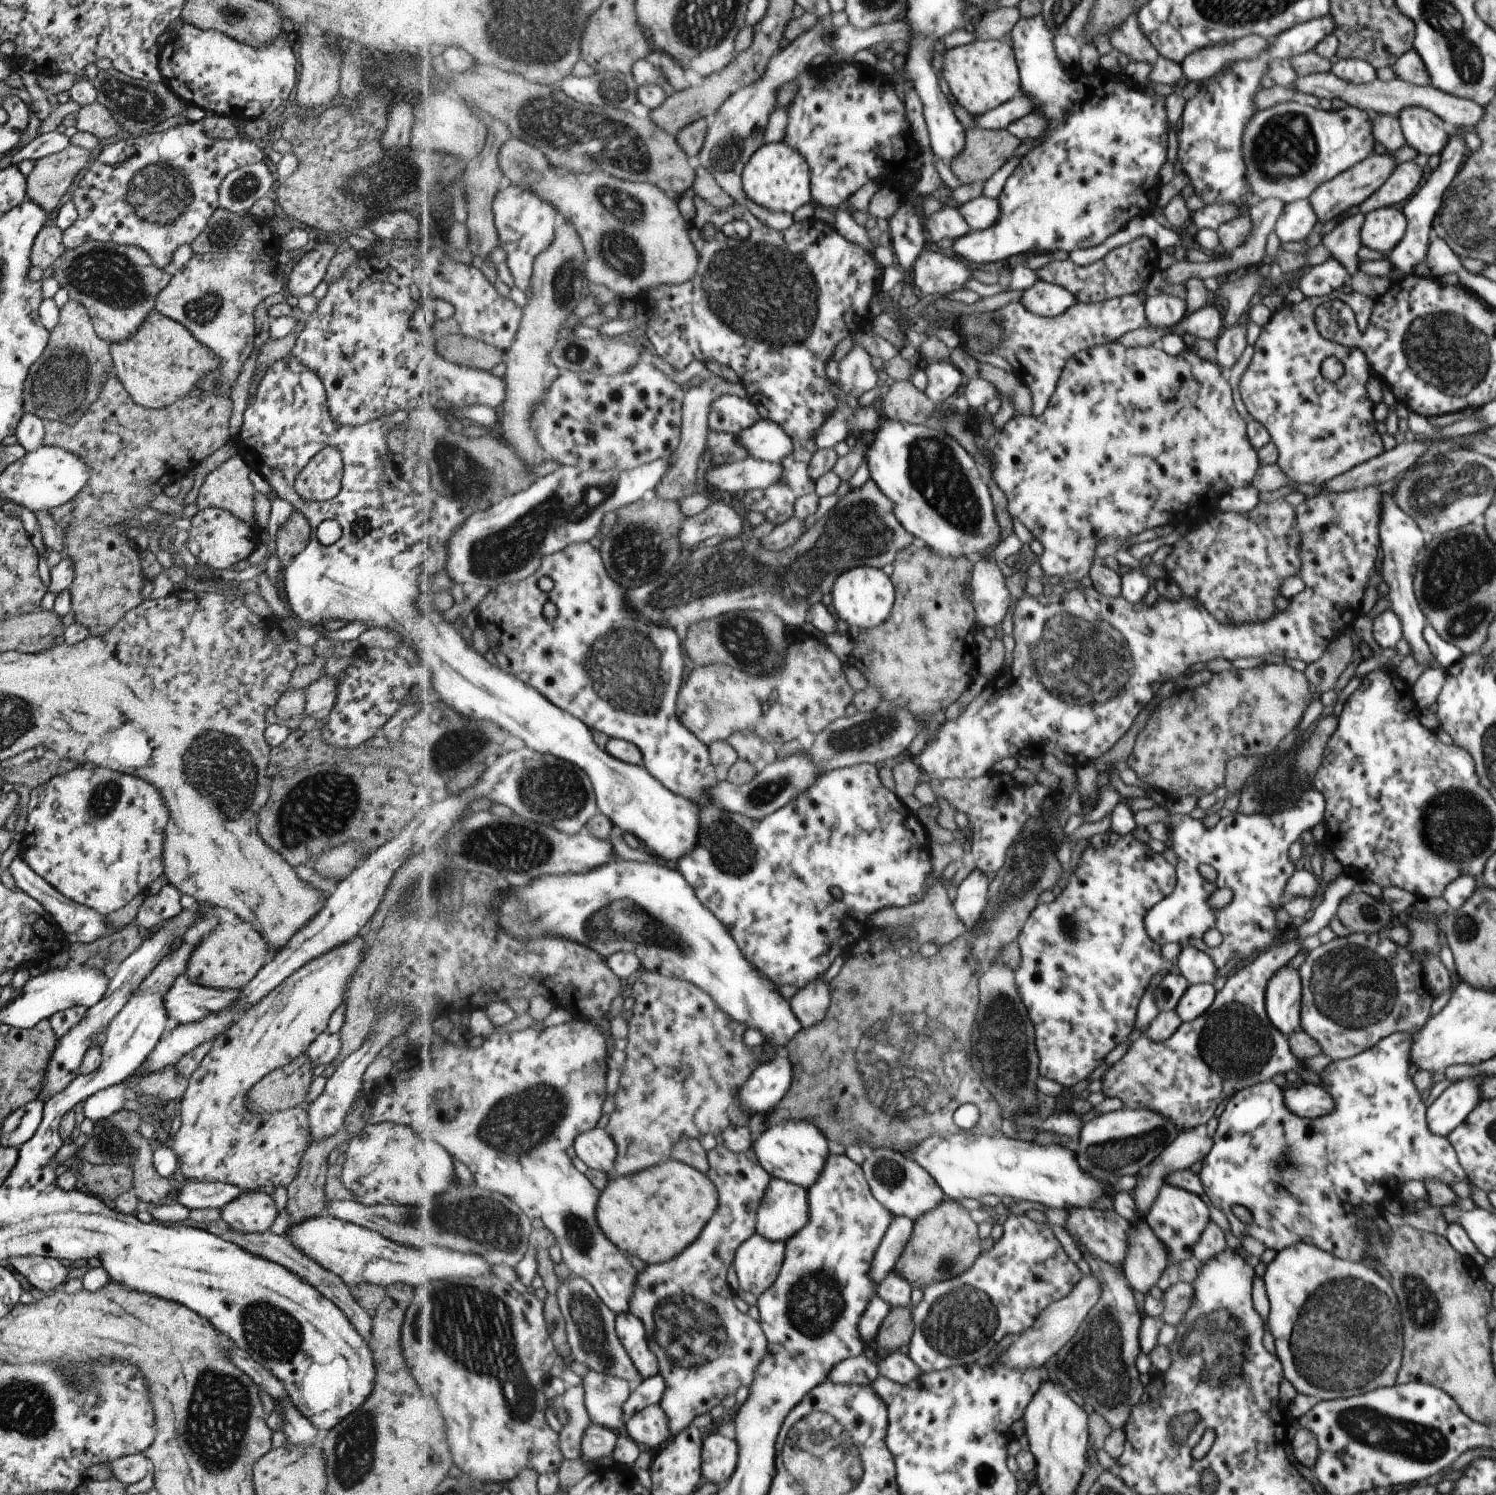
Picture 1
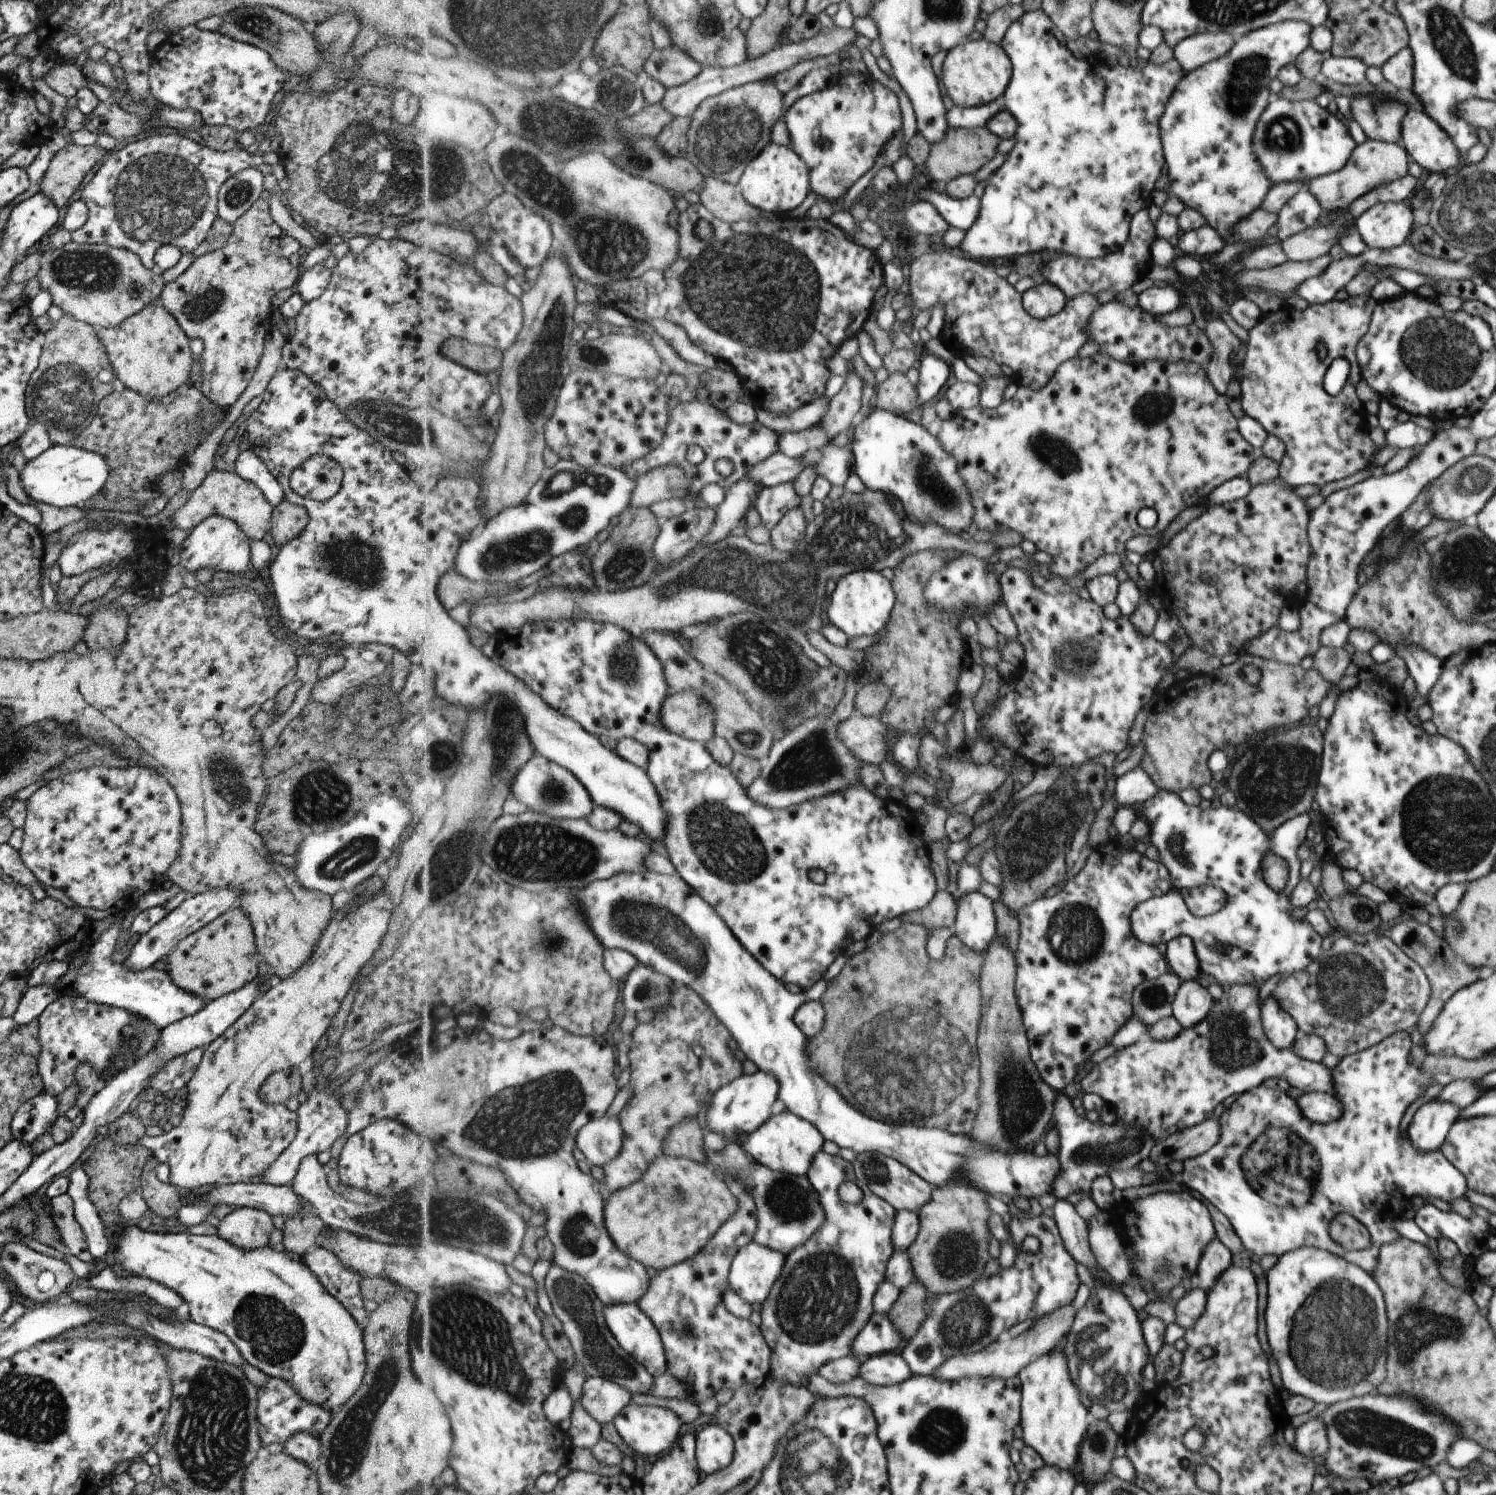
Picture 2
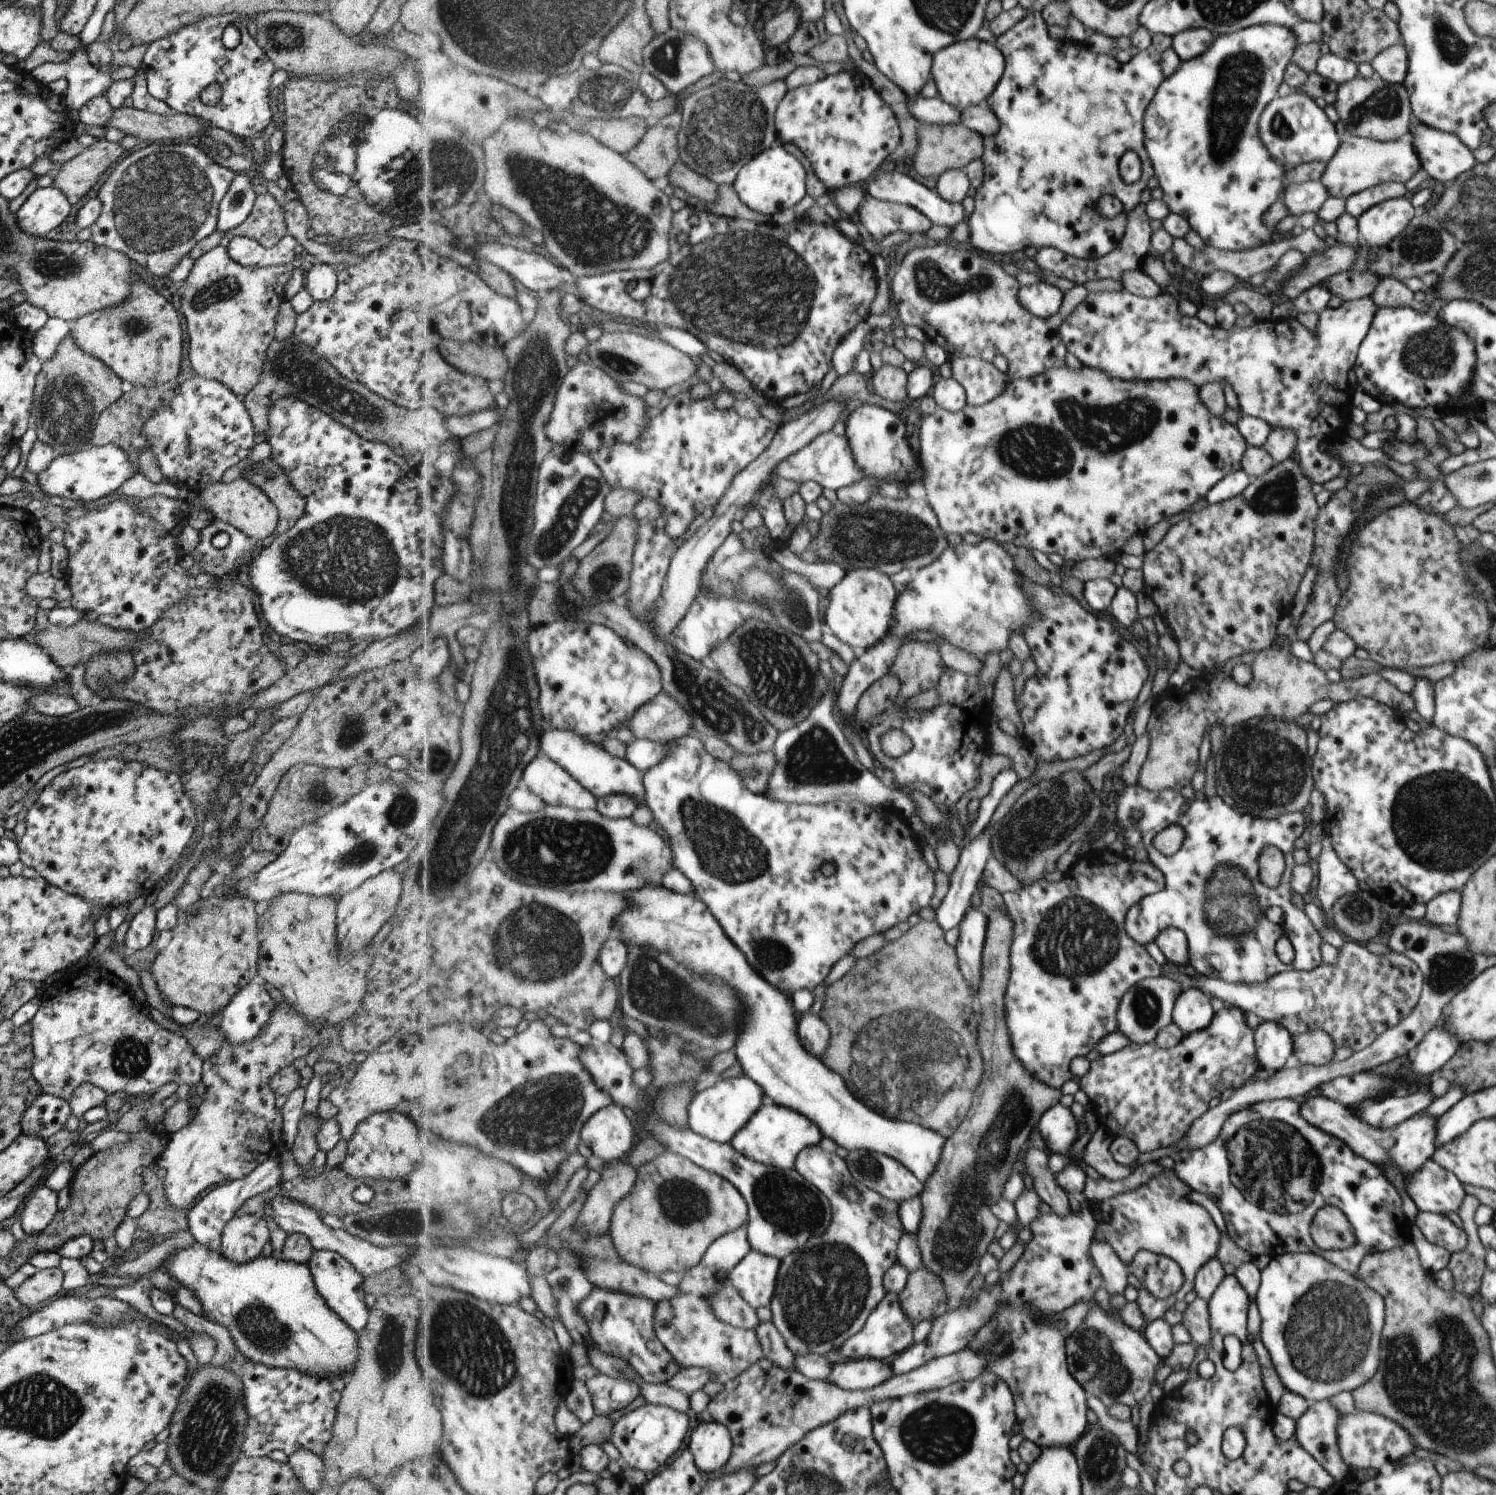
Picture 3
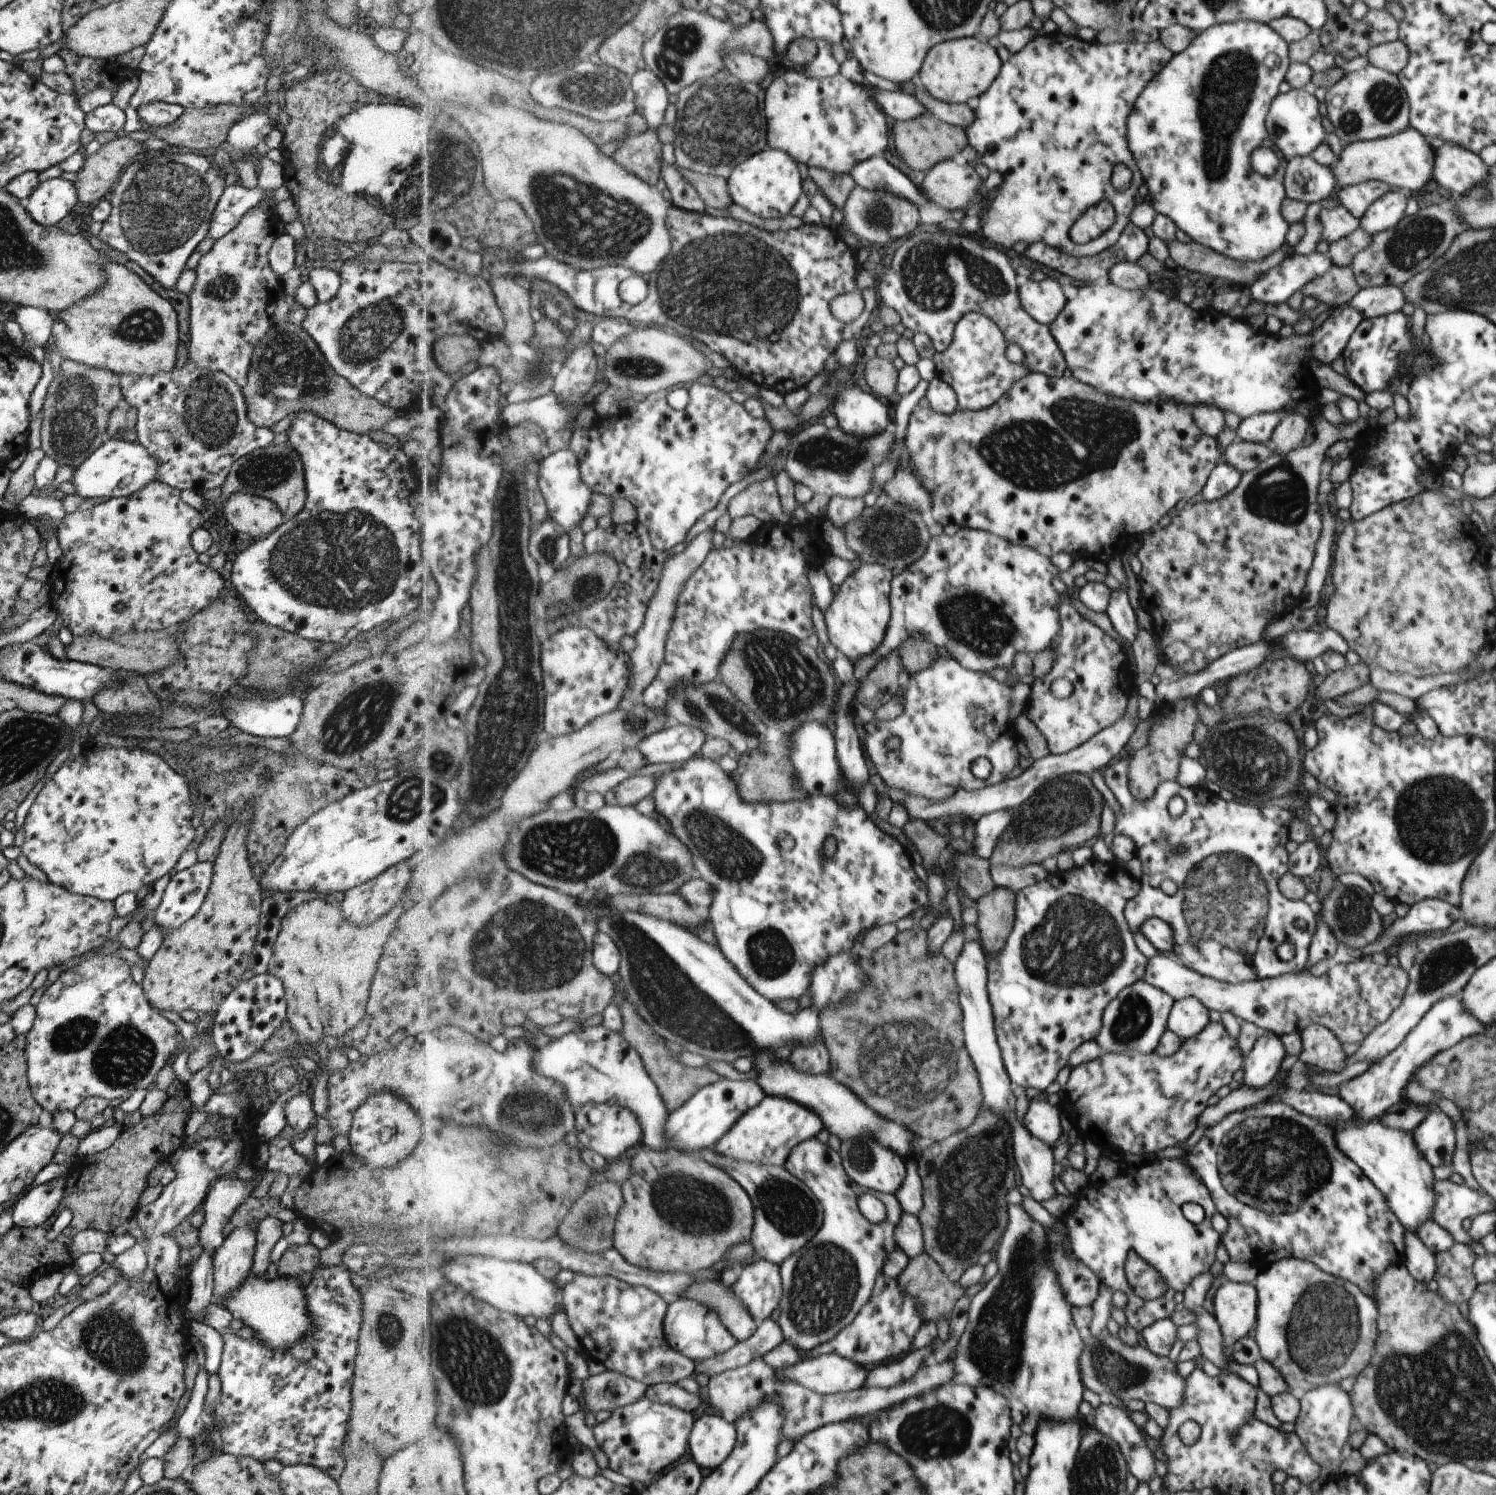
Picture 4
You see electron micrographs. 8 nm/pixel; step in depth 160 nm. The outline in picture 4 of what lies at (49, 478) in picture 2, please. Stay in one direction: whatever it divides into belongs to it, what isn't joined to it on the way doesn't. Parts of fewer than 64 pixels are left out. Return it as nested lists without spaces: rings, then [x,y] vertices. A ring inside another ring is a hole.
[[[124,439],[104,441],[86,460],[74,469],[71,479],[75,494],[82,498],[127,497],[157,480],[157,460],[140,443]]]

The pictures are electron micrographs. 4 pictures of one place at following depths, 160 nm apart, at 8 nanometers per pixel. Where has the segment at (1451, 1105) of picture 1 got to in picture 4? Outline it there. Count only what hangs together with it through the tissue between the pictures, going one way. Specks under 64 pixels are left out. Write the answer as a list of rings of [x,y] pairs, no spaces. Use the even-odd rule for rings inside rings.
[[[1371,1120],[1367,1123],[1358,1124],[1355,1122],[1333,1122],[1338,1126],[1338,1142],[1342,1144],[1341,1150],[1349,1156],[1369,1178],[1384,1192],[1389,1207],[1398,1217],[1402,1226],[1409,1231],[1415,1232],[1420,1229],[1424,1222],[1432,1219],[1434,1206],[1436,1206],[1436,1192],[1434,1192],[1433,1167],[1428,1159],[1417,1147],[1413,1134],[1407,1130],[1395,1129],[1382,1124],[1380,1120]]]

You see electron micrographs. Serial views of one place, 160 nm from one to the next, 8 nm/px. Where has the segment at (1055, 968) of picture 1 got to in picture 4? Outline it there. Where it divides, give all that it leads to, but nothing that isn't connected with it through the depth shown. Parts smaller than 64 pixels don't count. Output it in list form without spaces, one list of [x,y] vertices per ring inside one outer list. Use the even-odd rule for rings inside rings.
[[[1092,858],[1086,862],[1085,865],[1077,866],[1076,868],[1073,868],[1072,870],[1069,870],[1068,872],[1063,873],[1061,870],[1056,872],[1056,874],[1051,874],[1051,877],[1049,879],[1046,879],[1045,881],[1039,882],[1038,884],[1029,886],[1028,888],[1025,888],[1024,890],[1021,890],[1017,894],[1017,921],[1015,922],[1015,929],[1012,933],[1012,936],[1010,937],[1010,940],[1008,941],[1007,947],[1003,950],[1003,952],[1000,955],[997,955],[994,957],[994,959],[990,959],[990,954],[987,952],[987,955],[989,956],[989,991],[991,994],[991,1001],[993,1004],[993,1007],[995,1008],[995,1021],[997,1024],[997,1033],[999,1036],[999,1043],[1003,1050],[1003,1057],[1005,1058],[1006,1068],[1008,1069],[1008,1072],[1011,1074],[1012,1080],[1015,1082],[1016,1086],[1024,1086],[1025,1088],[1037,1088],[1041,1092],[1044,1090],[1048,1090],[1056,1080],[1058,1080],[1058,1076],[1060,1076],[1060,1072],[1066,1068],[1066,1066],[1071,1064],[1071,1058],[1073,1057],[1073,1054],[1077,1052],[1077,1050],[1082,1046],[1086,1044],[1086,1041],[1094,1041],[1095,1038],[1098,1036],[1098,1033],[1101,1031],[1102,1028],[1102,1017],[1104,1009],[1112,1002],[1112,1000],[1115,1000],[1116,996],[1118,996],[1118,993],[1121,990],[1124,990],[1127,986],[1130,986],[1131,984],[1134,984],[1136,981],[1139,981],[1140,979],[1144,978],[1145,976],[1145,970],[1148,969],[1148,960],[1146,960],[1146,956],[1136,948],[1136,944],[1134,944],[1134,938],[1132,938],[1132,934],[1128,932],[1128,926],[1126,926],[1126,916],[1125,916],[1125,910],[1124,906],[1127,906],[1126,900],[1130,901],[1130,898],[1134,898],[1137,896],[1138,893],[1141,892],[1141,882],[1140,879],[1136,880],[1136,877],[1132,878],[1124,868],[1122,868],[1122,864],[1118,864],[1115,862],[1111,863],[1103,863],[1100,862],[1098,859]]]

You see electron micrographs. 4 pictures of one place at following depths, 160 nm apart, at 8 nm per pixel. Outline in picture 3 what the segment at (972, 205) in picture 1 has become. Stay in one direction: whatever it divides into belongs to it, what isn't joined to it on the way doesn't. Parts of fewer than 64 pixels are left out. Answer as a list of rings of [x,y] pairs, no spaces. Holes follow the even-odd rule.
[[[880,170],[874,179],[869,183],[869,193],[872,197],[878,198],[882,201],[901,203],[912,206],[917,210],[920,210],[925,216],[928,216],[932,222],[937,225],[943,225],[955,229],[962,222],[967,220],[966,218],[966,206],[961,203],[948,202],[938,189],[930,190],[928,186],[920,184],[918,180],[914,180],[912,176],[903,174],[900,172],[888,172]]]

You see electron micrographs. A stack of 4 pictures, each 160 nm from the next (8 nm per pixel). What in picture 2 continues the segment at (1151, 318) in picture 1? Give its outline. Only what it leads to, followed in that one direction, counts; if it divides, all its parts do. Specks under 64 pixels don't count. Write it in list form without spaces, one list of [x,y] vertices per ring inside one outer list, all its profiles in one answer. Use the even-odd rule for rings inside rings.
[[[1154,286],[1138,294],[1138,305],[1150,314],[1161,316],[1182,306],[1180,291],[1168,286]]]

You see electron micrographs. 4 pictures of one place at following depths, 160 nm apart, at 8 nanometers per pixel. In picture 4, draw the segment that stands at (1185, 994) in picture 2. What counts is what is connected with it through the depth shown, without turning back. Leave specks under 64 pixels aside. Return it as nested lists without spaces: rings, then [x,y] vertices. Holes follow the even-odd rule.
[[[1196,997],[1174,1001],[1169,1012],[1167,1028],[1182,1040],[1196,1037],[1208,1026],[1208,1009],[1209,1007]]]

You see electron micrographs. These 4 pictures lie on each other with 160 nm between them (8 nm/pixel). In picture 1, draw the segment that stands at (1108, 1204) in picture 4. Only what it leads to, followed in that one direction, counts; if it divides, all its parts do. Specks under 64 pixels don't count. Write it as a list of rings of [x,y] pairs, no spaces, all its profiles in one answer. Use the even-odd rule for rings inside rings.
[[[1162,1183],[1159,1188],[1158,1198],[1152,1202],[1150,1210],[1146,1212],[1143,1220],[1150,1226],[1154,1236],[1166,1246],[1168,1250],[1168,1264],[1178,1264],[1186,1258],[1192,1257],[1192,1249],[1203,1237],[1204,1228],[1210,1222],[1210,1210],[1192,1191],[1182,1190],[1181,1187],[1170,1186]]]

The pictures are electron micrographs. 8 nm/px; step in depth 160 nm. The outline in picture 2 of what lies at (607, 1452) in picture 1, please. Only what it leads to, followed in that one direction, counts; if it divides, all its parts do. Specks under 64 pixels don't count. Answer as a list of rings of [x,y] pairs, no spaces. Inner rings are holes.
[[[576,1391],[575,1410],[569,1435],[572,1436],[573,1447],[594,1448],[602,1441],[602,1424],[583,1406],[580,1391]]]

